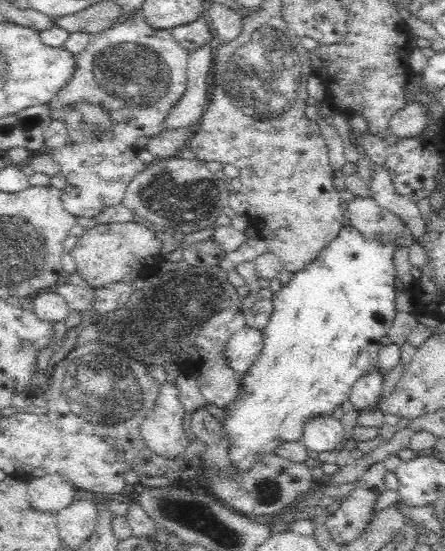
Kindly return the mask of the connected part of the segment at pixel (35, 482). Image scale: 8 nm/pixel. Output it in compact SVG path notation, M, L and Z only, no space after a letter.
M58 474L27 480L31 508L52 513L63 509L81 494L66 477Z

